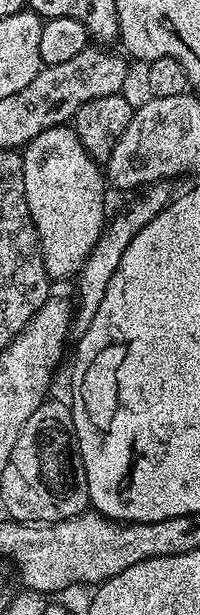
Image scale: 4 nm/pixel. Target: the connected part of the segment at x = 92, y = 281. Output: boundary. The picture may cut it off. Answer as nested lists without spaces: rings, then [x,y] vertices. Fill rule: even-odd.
[[[161,181],[143,188],[135,196],[137,199],[125,209],[124,215],[116,215],[113,219],[111,216],[105,222],[104,231],[98,237],[86,265],[74,280],[76,286],[74,327],[77,332],[84,332],[90,325],[94,313],[98,313],[98,305],[102,305],[102,296],[106,294],[106,285],[110,277],[114,277],[114,269],[118,269],[118,261],[122,261],[122,253],[126,253],[126,245],[130,245],[130,241],[134,241],[134,237],[138,237],[138,233],[142,233],[142,229],[146,229],[146,225],[150,225],[150,221],[154,221],[154,217],[158,217],[158,213],[162,213],[162,209],[166,209],[172,202],[174,198],[172,186],[171,182]]]

